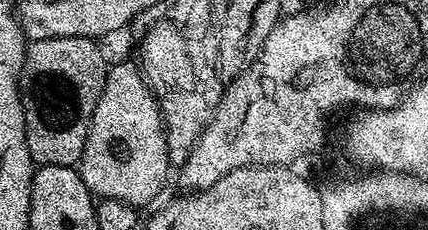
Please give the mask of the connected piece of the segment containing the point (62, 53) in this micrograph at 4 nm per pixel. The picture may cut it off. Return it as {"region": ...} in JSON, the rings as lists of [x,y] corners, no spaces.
{"region":[[[45,38],[27,45],[26,59],[22,61],[17,80],[18,92],[22,95],[26,143],[35,163],[43,166],[79,165],[90,117],[93,116],[98,97],[104,88],[108,69],[108,62],[102,59],[102,50],[98,46],[101,45],[92,38]]]}

